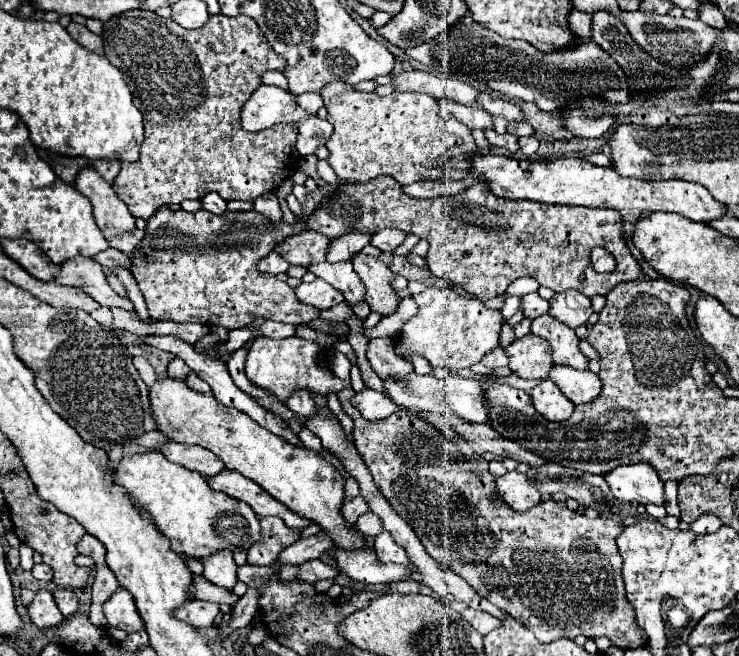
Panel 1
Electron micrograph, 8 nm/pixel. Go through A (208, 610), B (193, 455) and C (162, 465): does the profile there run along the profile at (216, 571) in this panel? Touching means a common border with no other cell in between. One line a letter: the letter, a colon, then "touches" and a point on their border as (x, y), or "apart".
A: apart
B: apart
C: touches (217, 552)

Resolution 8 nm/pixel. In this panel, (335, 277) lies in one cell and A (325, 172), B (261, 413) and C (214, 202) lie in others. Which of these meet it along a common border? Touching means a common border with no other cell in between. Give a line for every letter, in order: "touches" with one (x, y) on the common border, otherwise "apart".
A: apart
B: apart
C: apart

